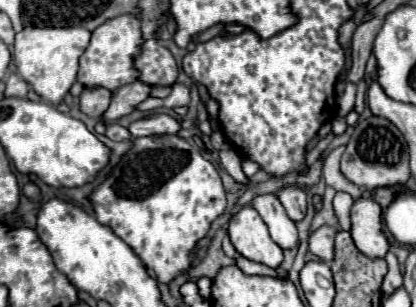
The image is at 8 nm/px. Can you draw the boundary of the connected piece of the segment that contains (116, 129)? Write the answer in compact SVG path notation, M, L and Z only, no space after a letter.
M108 124L106 126L106 136L110 140L128 140L128 138L132 138L132 134L128 132L128 128L124 128L120 124Z

